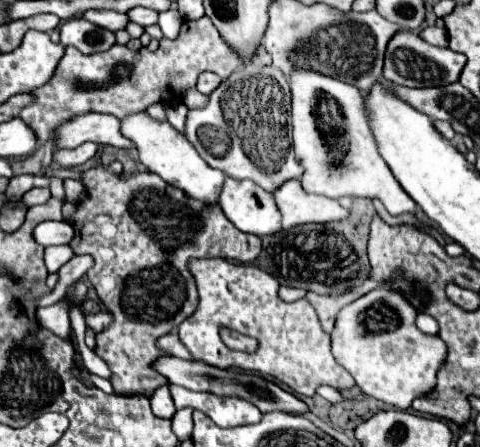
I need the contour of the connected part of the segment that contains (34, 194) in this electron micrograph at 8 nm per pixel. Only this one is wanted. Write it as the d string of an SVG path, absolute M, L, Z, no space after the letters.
M31 188L27 194L23 194L21 202L25 206L35 206L35 204L43 204L51 198L51 190L49 188Z

